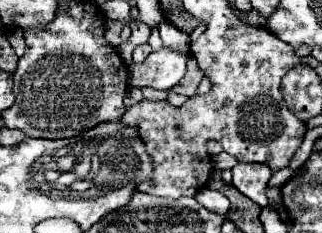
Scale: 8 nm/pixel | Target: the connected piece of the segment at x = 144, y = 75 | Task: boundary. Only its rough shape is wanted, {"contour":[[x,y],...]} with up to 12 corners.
{"contour":[[163,47],[129,65],[133,87],[169,91],[185,75],[187,55]]}

